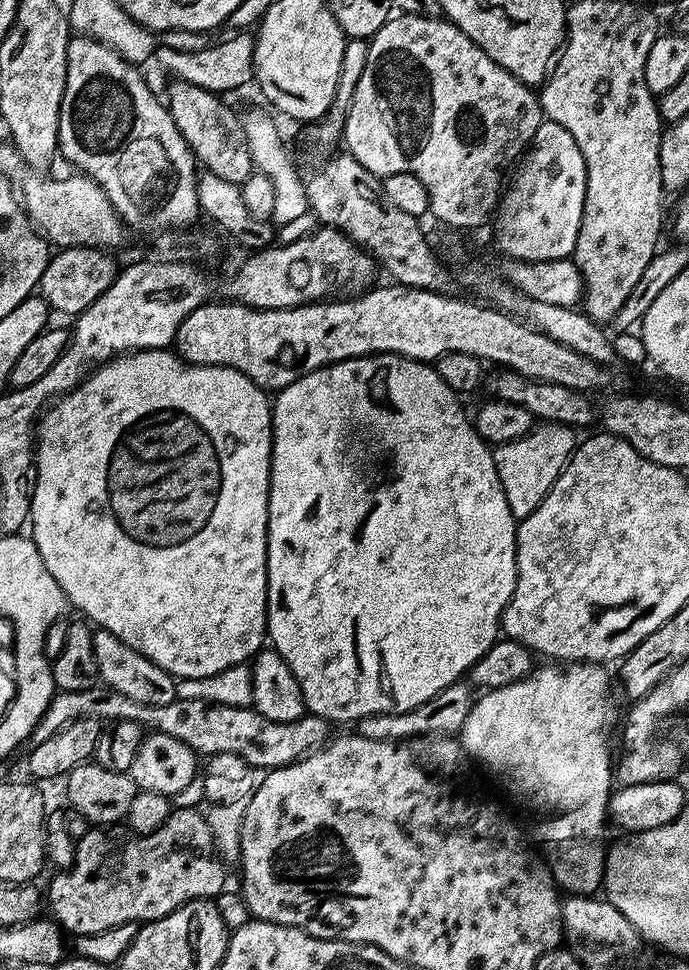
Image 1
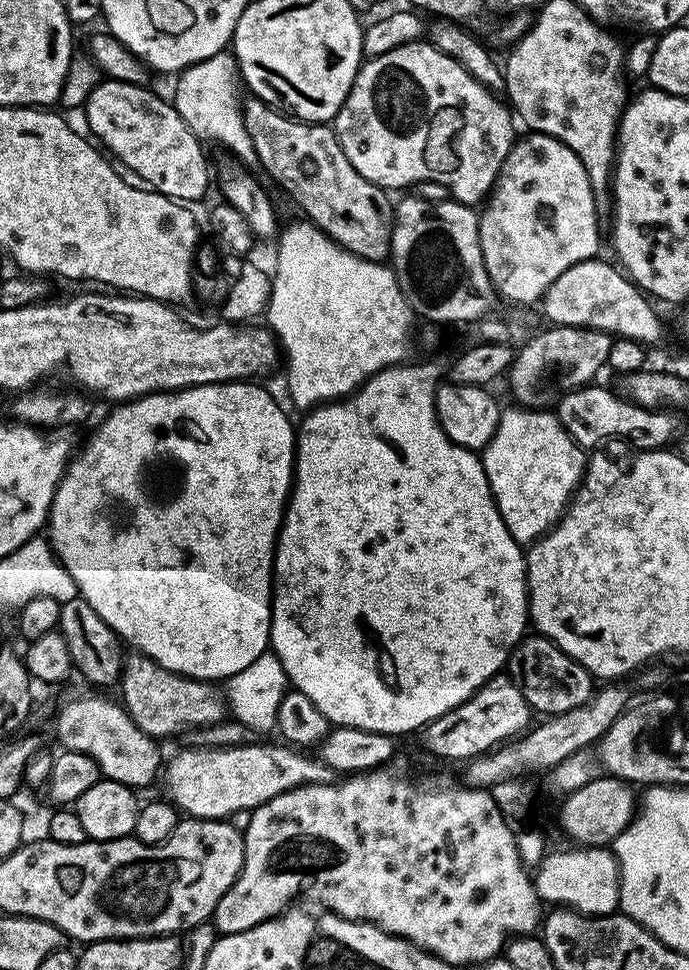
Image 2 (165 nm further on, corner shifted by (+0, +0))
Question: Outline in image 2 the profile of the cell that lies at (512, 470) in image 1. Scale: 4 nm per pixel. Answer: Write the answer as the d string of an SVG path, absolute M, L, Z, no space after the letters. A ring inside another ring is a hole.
M511 407L501 411L498 430L494 430L494 438L490 438L490 442L482 449L482 459L492 497L498 506L498 514L502 514L502 522L506 522L506 530L510 530L520 545L531 546L564 517L568 503L584 478L586 452L568 433L566 426L562 426L555 411Z

